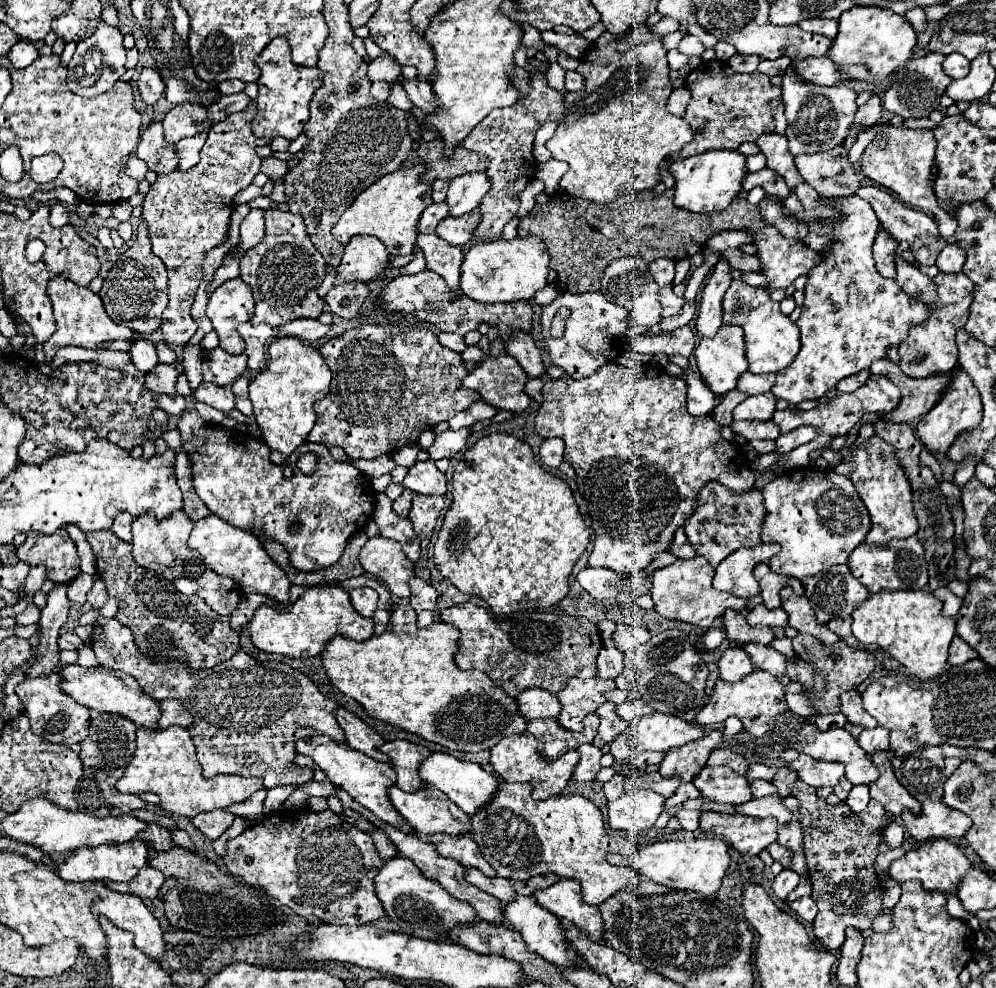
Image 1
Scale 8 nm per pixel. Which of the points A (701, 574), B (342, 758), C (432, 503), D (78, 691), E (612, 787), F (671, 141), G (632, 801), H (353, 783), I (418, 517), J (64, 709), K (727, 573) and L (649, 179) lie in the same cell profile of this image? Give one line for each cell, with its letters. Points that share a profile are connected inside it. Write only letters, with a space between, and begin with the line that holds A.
A
B H
C I
D
E
F L
G
J
K

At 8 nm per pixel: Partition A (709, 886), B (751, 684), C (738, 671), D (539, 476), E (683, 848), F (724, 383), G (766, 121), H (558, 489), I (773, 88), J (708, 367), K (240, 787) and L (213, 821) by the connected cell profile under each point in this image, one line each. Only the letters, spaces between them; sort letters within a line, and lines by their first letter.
A E
B
C
D H
F J
G I
K
L

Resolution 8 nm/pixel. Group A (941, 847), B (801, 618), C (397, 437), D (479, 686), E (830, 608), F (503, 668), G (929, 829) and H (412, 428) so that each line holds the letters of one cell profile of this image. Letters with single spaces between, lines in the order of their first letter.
A
B
C H
D
E
F
G

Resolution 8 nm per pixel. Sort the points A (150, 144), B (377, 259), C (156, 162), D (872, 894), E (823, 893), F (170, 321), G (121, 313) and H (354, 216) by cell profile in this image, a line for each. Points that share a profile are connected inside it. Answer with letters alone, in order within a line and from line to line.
A C
B
D E
F
G
H

